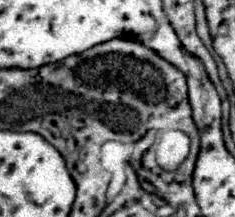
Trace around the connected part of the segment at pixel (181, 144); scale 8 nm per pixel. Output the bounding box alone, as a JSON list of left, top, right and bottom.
[157,130,189,170]

